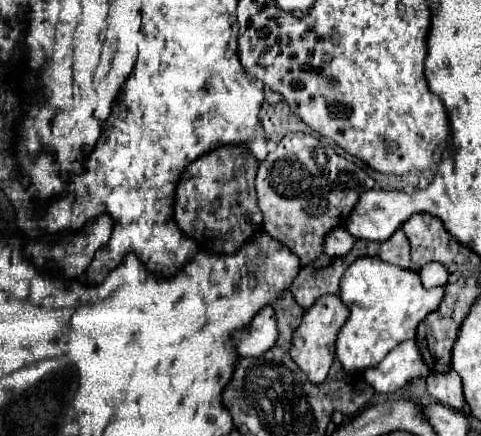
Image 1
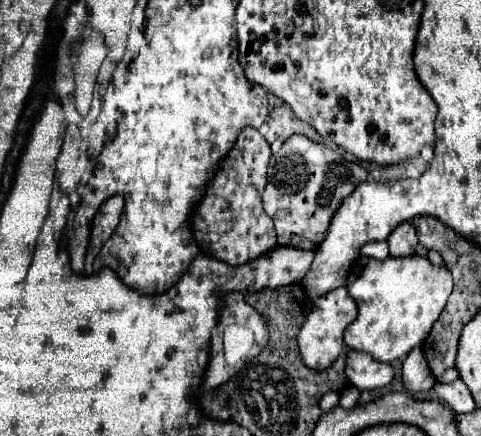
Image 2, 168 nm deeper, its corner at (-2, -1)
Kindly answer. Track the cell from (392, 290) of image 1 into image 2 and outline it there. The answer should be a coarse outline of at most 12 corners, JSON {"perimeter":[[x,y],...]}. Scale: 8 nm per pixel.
{"perimeter":[[360,257],[344,343],[392,363],[452,293],[428,257]]}

